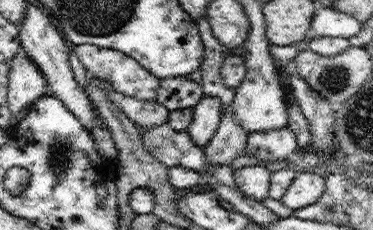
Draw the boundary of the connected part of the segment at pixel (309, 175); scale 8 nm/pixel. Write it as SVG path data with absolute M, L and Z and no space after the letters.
M297 172L291 186L280 199L289 209L299 209L313 205L325 191L326 177L314 172Z

